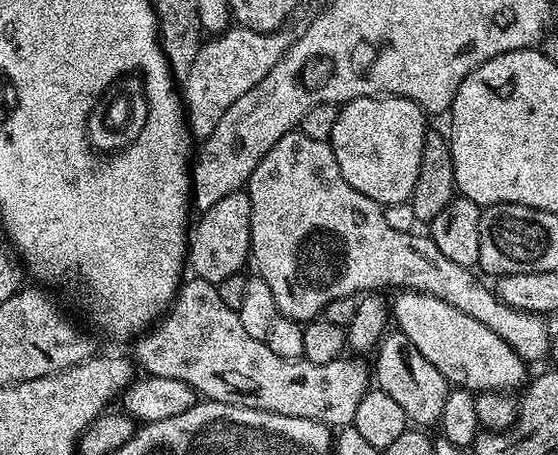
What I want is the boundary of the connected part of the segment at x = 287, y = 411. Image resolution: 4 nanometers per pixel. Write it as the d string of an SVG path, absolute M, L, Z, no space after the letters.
M191 276L179 288L178 296L161 320L149 331L143 332L133 345L133 360L143 374L164 379L180 379L180 383L188 383L188 387L192 387L195 394L201 395L207 401L223 401L226 405L312 419L331 427L346 427L353 422L356 407L360 407L360 399L364 399L372 385L371 370L362 359L339 359L327 365L308 363L305 359L280 359L280 355L275 355L265 341L252 339L252 335L244 331L238 311L228 307L228 303L220 299L218 286L196 276Z

